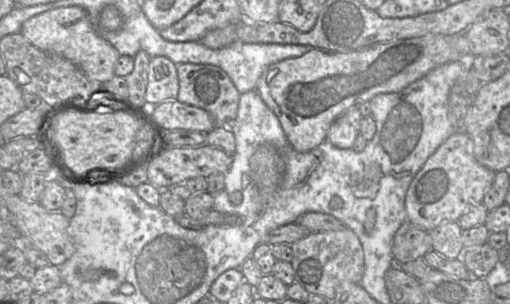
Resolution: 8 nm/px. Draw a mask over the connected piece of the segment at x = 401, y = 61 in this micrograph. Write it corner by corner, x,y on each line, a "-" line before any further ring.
465,33
461,34
452,34
452,35
442,35
442,34
426,34
424,36
408,38
408,39
399,39
389,42
378,43
372,46
364,47
351,52
338,52
338,51
328,51
318,48
312,48
307,53
303,54
300,57
288,58
277,63
274,63
268,66
261,76
258,79
256,85
256,91
259,93
266,105
271,109
271,111
279,119
281,126
284,130
284,133
293,147
294,150
300,153
309,152
319,144
324,142
327,138
327,133
333,122
343,113
345,113
349,108
360,105
363,102
370,101
373,97
381,93
393,93
399,92
428,74
431,70
436,67
443,65
447,62
459,61
459,60
470,60
472,57
470,50
470,43
465,37

